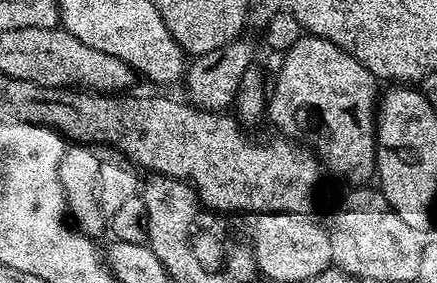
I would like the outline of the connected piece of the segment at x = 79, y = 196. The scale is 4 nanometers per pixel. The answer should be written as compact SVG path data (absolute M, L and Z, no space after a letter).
M108 143L70 144L59 163L59 179L63 183L65 204L72 224L94 239L100 238L100 233L108 234L115 219L115 211L119 211L121 204L127 203L127 199L131 199L138 192L139 177L137 181L136 172L138 173L138 170L133 162L121 150L114 149Z

